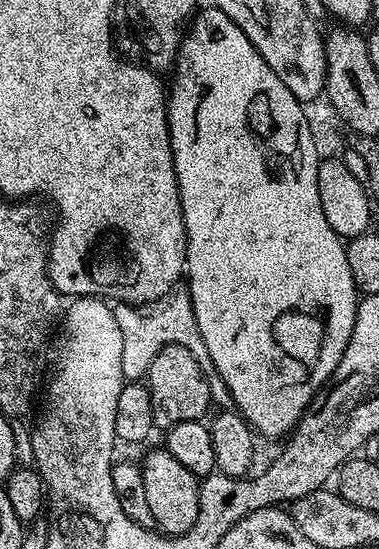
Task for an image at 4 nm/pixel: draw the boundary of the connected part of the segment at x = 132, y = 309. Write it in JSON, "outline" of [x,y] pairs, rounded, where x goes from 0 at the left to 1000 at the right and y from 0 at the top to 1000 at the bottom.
{"outline":[[[493,512],[467,514],[449,541],[404,572],[377,572],[377,563],[346,554],[317,554],[303,559],[311,597],[322,597],[322,678],[330,690],[369,692],[383,687],[417,641],[449,627],[480,627],[480,634],[501,639],[501,648],[522,656],[522,670],[544,685],[544,699],[554,707],[562,734],[580,743],[612,740],[612,723],[596,707],[596,692],[575,685],[575,670],[565,670],[565,656],[554,656],[554,641],[544,641],[544,619],[533,619],[533,605],[522,605],[522,583],[512,583],[512,554],[501,546]]]}

